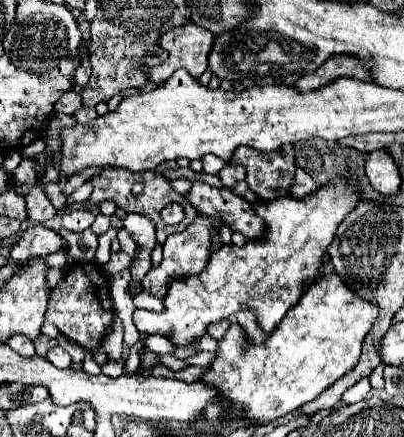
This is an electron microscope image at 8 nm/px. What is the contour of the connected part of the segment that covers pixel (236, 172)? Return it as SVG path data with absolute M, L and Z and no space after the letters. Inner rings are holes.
M229 161L229 163L225 163L225 167L219 171L219 179L221 179L223 187L233 189L237 181L243 181L243 179L245 179L245 167Z

